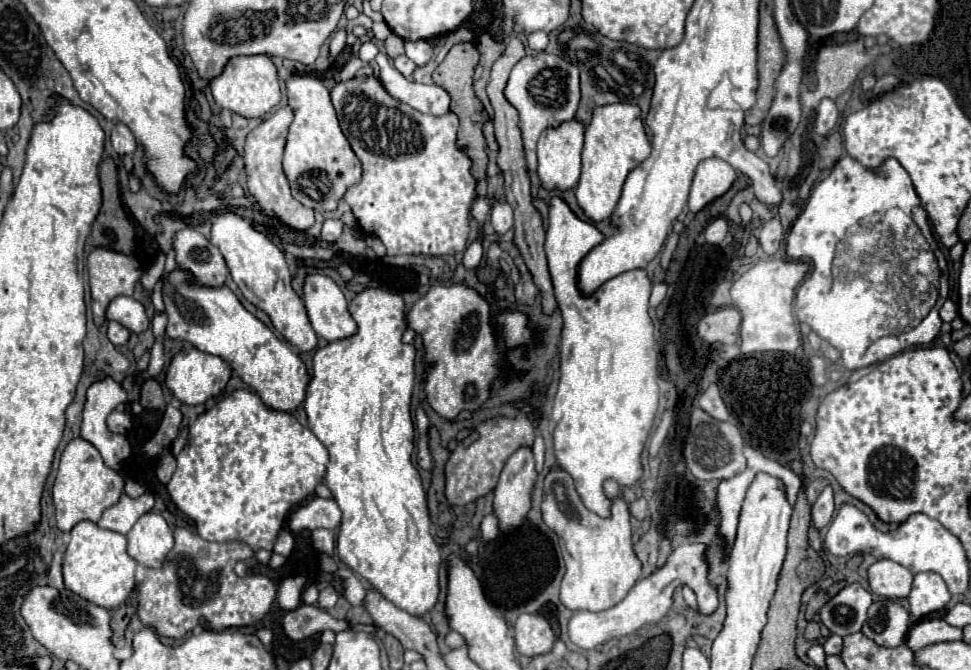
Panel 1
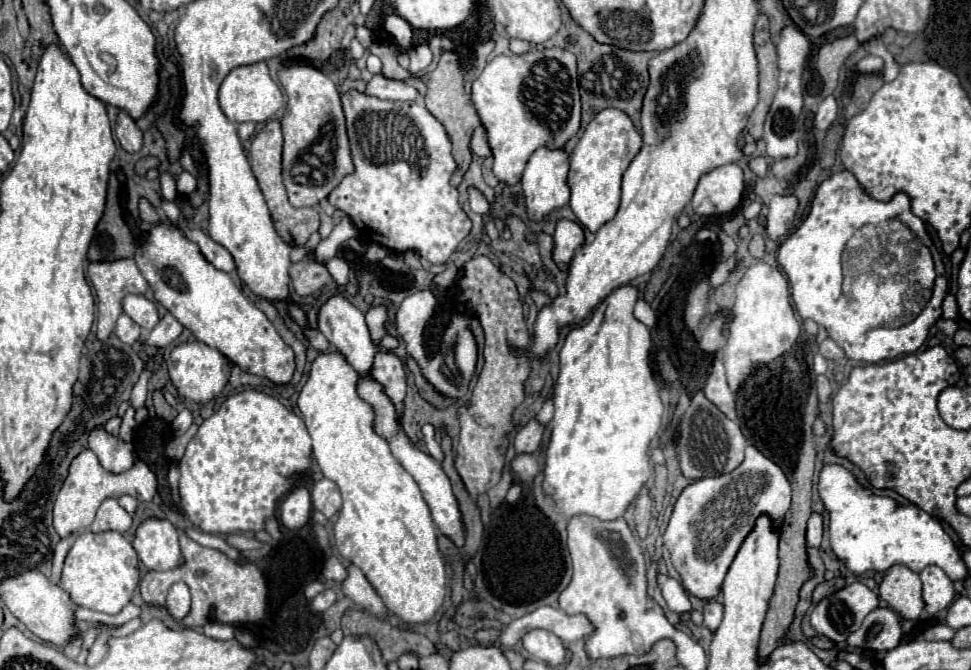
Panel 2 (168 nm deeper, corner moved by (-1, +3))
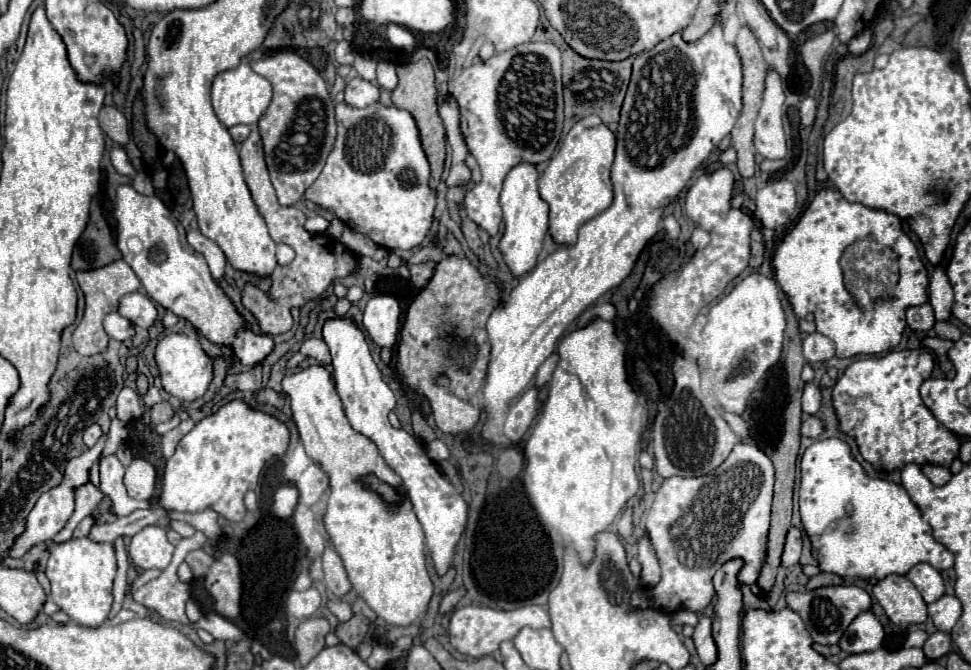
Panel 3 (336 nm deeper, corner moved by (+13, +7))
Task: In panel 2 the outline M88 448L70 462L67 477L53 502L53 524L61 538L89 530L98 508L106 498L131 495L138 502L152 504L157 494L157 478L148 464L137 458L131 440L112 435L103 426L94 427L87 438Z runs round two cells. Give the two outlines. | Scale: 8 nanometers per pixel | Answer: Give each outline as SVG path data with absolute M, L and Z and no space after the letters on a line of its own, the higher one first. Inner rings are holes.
M103 426L94 427L87 438L88 448L96 454L100 465L110 473L128 471L137 458L131 440L112 435Z
M89 448L84 449L70 462L67 477L53 502L54 530L61 538L89 530L98 508L106 498L119 499L122 495L131 495L138 502L152 504L154 494L157 493L155 473L140 458L136 458L134 465L128 471L116 474L106 471L98 462L98 457L93 451Z

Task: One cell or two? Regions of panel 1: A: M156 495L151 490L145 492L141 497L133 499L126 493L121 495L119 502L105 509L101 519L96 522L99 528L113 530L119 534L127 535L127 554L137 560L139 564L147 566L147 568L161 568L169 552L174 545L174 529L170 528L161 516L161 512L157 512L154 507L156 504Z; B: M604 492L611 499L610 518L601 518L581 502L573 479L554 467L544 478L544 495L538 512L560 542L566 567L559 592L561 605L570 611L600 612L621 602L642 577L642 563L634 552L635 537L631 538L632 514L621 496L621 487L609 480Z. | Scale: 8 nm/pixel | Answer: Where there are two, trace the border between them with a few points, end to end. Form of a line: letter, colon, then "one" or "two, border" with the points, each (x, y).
A: two, border (153, 510), (143, 513), (127, 534)
B: one

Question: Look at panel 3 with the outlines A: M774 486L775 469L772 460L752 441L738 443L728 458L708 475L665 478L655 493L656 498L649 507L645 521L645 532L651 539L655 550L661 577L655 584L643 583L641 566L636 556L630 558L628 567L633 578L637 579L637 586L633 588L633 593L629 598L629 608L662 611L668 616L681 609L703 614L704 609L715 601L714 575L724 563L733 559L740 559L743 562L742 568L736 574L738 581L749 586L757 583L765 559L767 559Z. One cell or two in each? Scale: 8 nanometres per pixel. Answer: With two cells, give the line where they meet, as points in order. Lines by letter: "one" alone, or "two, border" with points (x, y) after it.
A: one

